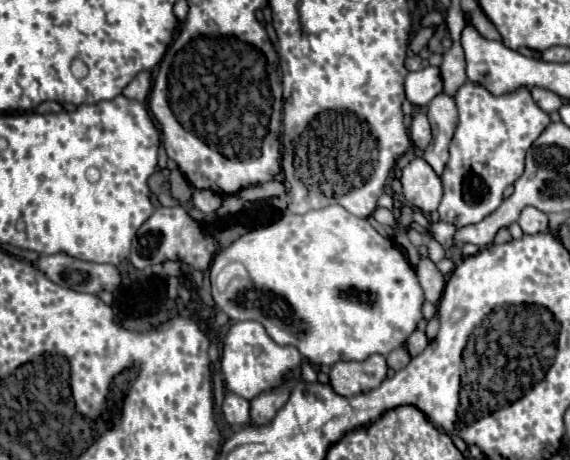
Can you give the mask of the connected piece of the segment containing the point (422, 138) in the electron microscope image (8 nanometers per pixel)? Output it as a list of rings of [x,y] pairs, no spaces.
[[[424,110],[414,114],[412,126],[410,126],[410,138],[412,138],[412,142],[418,150],[426,150],[426,146],[430,144],[432,132],[430,132],[430,124],[428,124],[428,118],[426,118]]]

